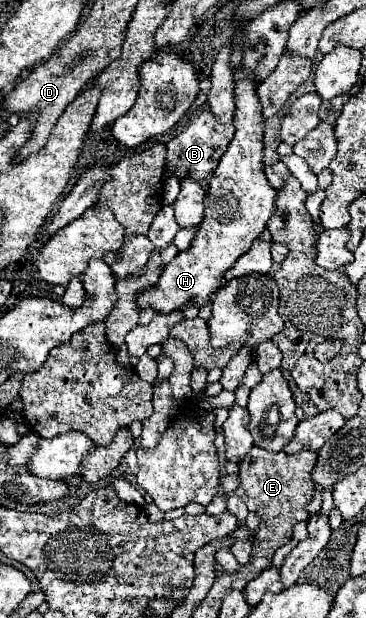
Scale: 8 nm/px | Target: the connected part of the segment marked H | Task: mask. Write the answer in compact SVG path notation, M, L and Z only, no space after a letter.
M241 47L233 49L235 65L235 137L221 157L213 177L209 181L209 193L205 195L205 217L197 227L191 247L179 253L163 271L157 285L139 295L137 305L141 309L153 307L159 313L171 313L185 305L205 305L209 295L221 287L223 273L233 267L237 257L249 251L253 241L265 229L275 207L275 189L263 175L263 117L261 103L257 99L253 79L241 67Z

